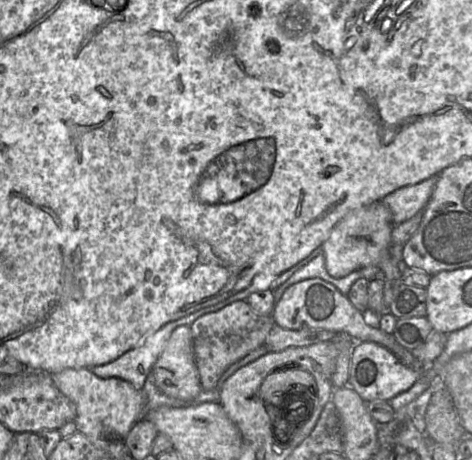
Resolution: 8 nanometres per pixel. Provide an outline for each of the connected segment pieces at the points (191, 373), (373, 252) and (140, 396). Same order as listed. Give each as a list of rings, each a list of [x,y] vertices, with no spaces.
[[[190,326],[172,332],[152,370],[156,386],[169,397],[193,401],[201,394]]]
[[[381,201],[350,211],[333,228],[322,245],[328,273],[332,277],[341,278],[363,267],[378,266],[386,258],[386,252],[392,244],[394,226],[391,211]]]
[[[68,368],[50,373],[54,385],[76,406],[77,431],[93,442],[124,440],[133,425],[147,410],[146,395],[121,378],[100,378],[87,368]]]

